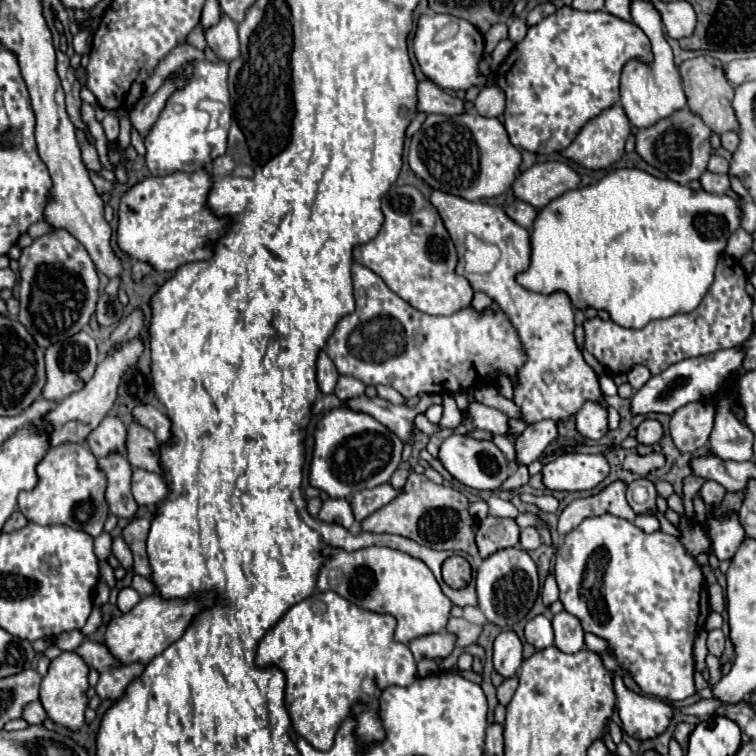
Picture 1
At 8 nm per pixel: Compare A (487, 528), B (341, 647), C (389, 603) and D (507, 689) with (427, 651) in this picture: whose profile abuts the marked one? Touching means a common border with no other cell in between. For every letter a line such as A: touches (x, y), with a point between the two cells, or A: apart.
A: apart
B: touches (411, 653)
C: touches (426, 635)
D: apart

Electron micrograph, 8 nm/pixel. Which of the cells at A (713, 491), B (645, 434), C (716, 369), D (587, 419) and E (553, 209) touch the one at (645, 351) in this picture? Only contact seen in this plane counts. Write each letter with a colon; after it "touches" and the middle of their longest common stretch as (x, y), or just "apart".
A: apart
B: apart
C: touches (696, 357)
D: apart
E: touches (676, 313)

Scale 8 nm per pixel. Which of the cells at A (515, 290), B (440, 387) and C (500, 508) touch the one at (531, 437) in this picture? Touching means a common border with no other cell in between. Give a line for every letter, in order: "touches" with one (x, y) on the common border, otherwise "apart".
A: touches (544, 419)
B: apart
C: apart

